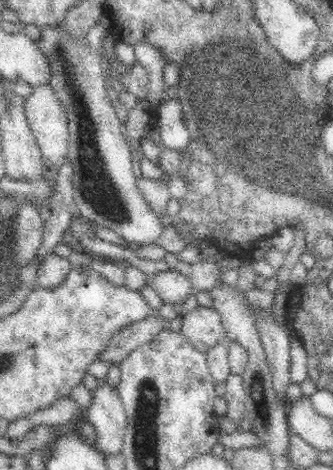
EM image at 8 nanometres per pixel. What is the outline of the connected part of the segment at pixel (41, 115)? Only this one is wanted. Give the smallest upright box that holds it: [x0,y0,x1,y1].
[23,84,69,177]

